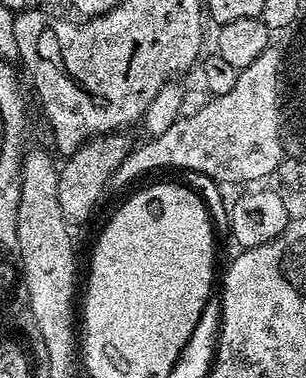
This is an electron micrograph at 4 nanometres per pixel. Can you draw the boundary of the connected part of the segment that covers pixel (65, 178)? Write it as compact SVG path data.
M123 131L104 133L102 137L84 143L64 160L67 162L59 169L57 199L61 203L61 215L65 215L68 226L83 225L94 215L103 197L103 188L106 190L110 186L113 171L117 171L121 161L133 148L133 141L127 135Z

